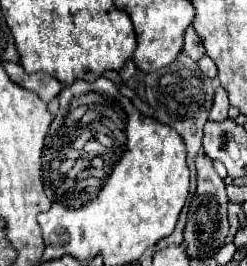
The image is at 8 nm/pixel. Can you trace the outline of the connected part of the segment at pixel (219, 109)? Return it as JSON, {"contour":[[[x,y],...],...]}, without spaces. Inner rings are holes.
{"contour":[[[219,86],[217,92],[215,92],[215,102],[213,102],[213,108],[211,108],[211,116],[209,116],[209,120],[213,120],[213,122],[227,120],[227,110],[229,110],[227,92]]]}

